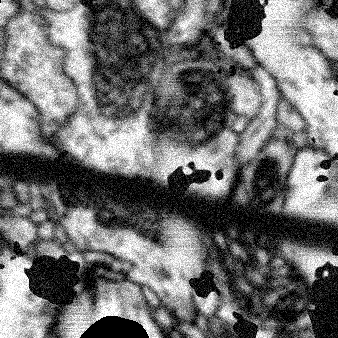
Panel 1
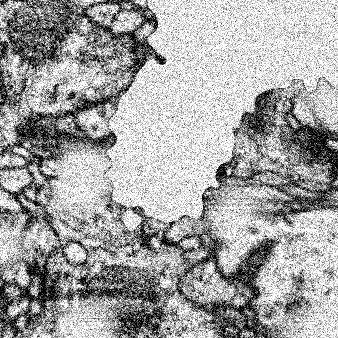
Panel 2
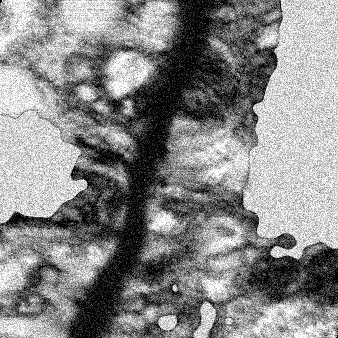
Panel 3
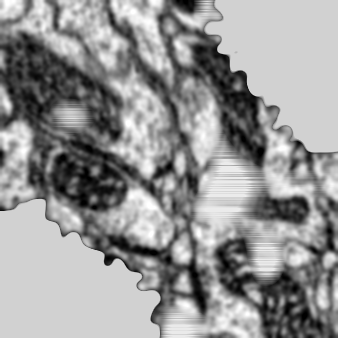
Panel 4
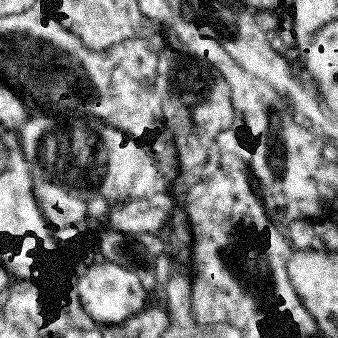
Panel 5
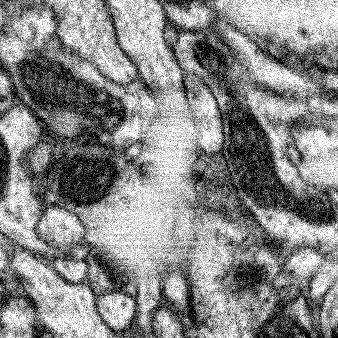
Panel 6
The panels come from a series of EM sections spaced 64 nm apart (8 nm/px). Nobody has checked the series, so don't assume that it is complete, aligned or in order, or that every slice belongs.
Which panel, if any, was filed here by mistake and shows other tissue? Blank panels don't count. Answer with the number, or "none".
2

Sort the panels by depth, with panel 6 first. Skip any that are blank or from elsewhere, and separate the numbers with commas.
6, 4, 1, 3, 5

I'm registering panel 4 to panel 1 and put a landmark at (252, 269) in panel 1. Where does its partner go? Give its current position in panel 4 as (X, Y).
(270, 286)

